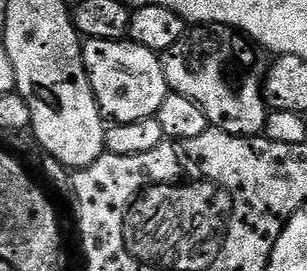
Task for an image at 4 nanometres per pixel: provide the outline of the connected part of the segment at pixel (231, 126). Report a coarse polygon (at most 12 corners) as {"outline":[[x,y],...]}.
{"outline":[[228,25],[190,28],[161,57],[210,126],[264,134],[262,50]]}

